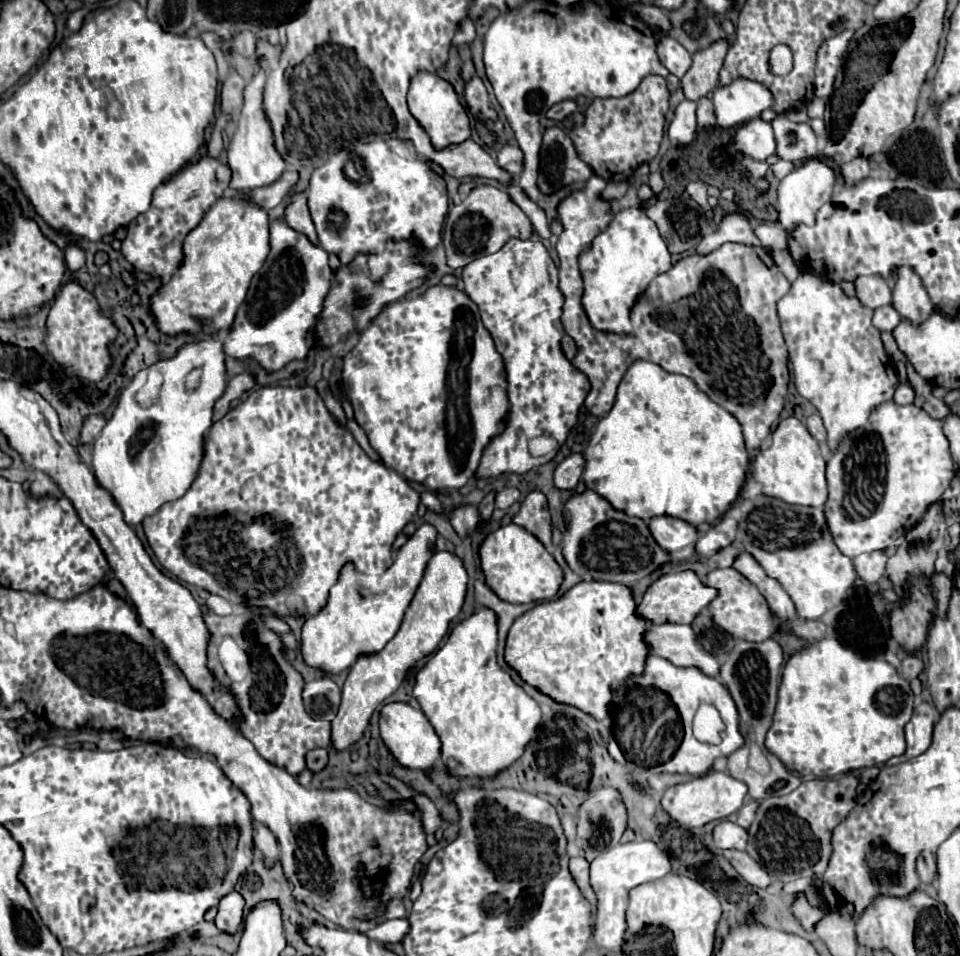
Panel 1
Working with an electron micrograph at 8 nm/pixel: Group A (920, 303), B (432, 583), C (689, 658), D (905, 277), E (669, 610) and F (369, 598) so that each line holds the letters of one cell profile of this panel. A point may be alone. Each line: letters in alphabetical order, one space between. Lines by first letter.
A D
B
C
E
F

